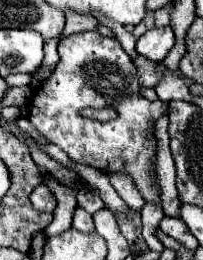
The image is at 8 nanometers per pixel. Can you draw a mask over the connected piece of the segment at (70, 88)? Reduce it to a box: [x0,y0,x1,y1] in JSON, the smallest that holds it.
[28,31,168,207]

